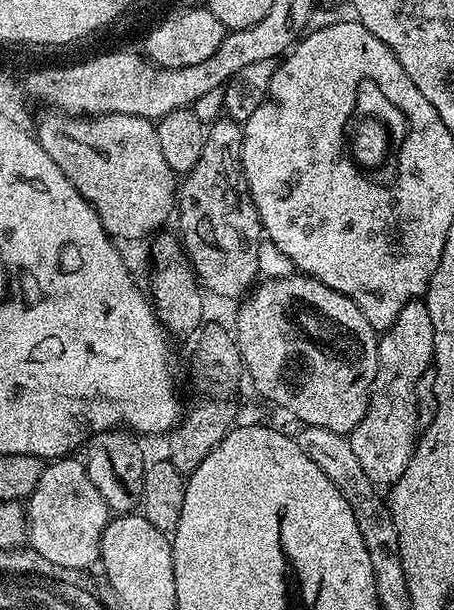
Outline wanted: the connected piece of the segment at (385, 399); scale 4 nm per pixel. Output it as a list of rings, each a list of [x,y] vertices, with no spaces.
[[[422,298],[414,299],[405,305],[405,309],[401,309],[401,313],[397,313],[397,321],[393,321],[391,328],[379,335],[379,364],[371,386],[371,400],[365,417],[361,417],[361,421],[351,430],[349,436],[353,445],[353,454],[357,456],[361,469],[365,469],[369,481],[373,481],[376,485],[396,483],[401,473],[405,473],[413,457],[417,438],[415,383],[421,377],[421,373],[425,373],[425,369],[432,366],[434,358],[433,317],[429,317],[429,309]]]

